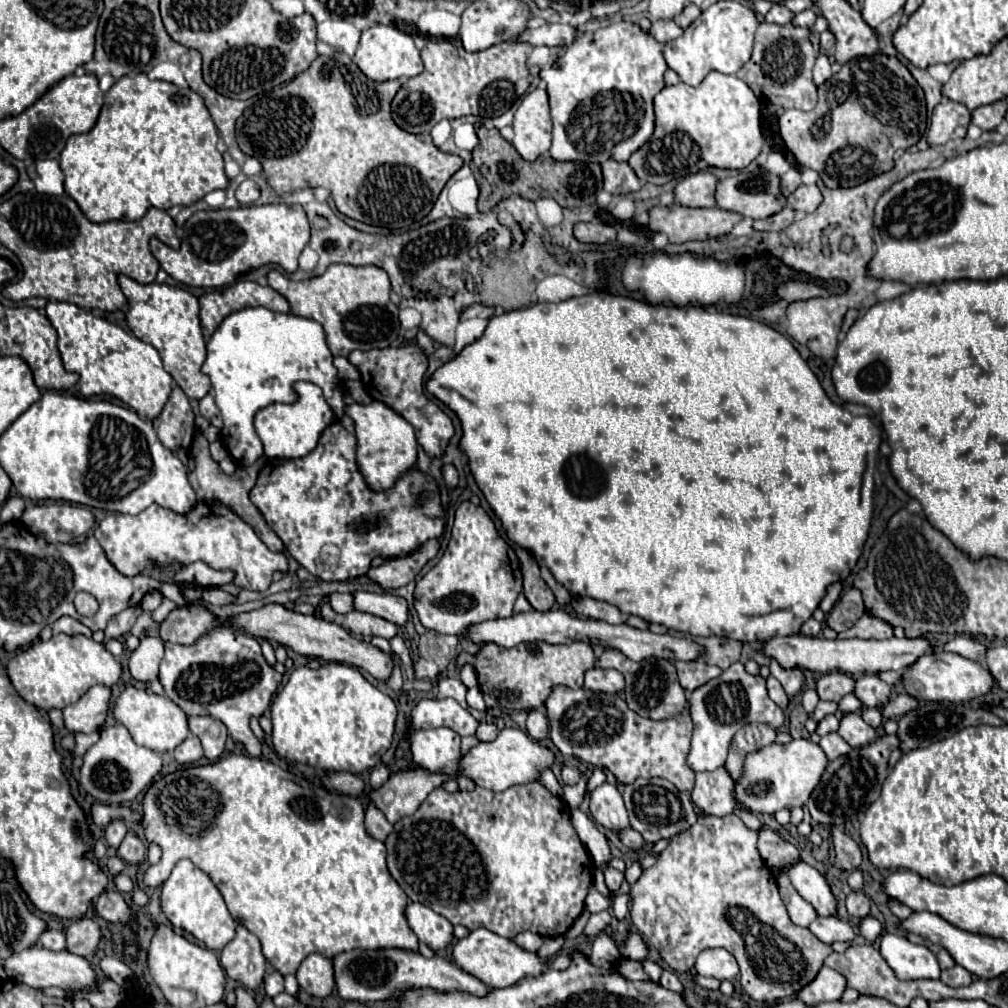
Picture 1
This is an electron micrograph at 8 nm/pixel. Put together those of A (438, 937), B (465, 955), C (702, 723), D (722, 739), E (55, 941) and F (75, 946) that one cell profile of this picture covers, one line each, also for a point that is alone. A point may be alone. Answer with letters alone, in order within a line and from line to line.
A
B
C D
E
F

